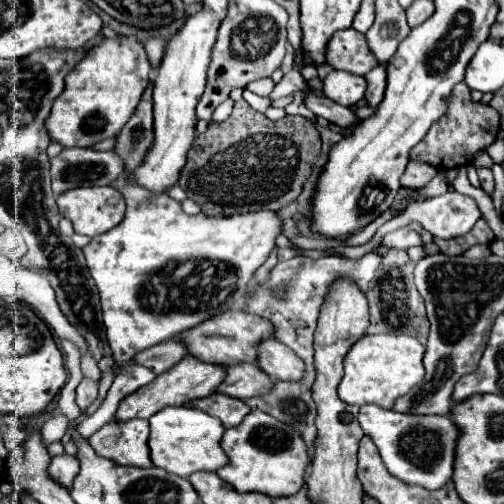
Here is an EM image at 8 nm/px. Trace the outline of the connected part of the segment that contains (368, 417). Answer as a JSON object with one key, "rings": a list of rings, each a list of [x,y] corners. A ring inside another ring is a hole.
{"rings":[[[378,405],[360,407],[360,427],[374,441],[386,469],[408,485],[422,485],[424,489],[442,489],[454,473],[454,449],[460,429],[450,415],[414,415],[382,409]]]}

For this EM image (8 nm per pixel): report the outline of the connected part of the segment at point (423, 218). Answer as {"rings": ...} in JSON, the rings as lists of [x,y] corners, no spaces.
{"rings":[[[454,189],[446,191],[444,195],[438,195],[438,197],[430,197],[430,199],[424,199],[424,201],[416,201],[412,205],[408,205],[398,217],[390,219],[386,225],[382,225],[373,236],[373,238],[366,244],[360,246],[341,246],[326,251],[327,254],[340,253],[351,259],[360,259],[364,253],[373,250],[381,242],[386,233],[394,231],[394,229],[400,229],[400,227],[406,227],[410,223],[418,223],[422,225],[422,229],[426,229],[428,233],[432,233],[434,237],[438,239],[452,239],[452,237],[460,237],[460,235],[466,235],[474,223],[480,219],[480,209],[476,205],[476,201],[472,197],[466,197]]]}

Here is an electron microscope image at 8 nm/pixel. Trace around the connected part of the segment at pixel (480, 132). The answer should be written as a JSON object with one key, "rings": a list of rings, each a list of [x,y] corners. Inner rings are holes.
{"rings":[[[464,81],[454,87],[450,101],[446,101],[446,109],[448,111],[438,121],[434,121],[426,137],[410,151],[410,161],[428,163],[438,169],[454,169],[470,165],[476,153],[486,151],[496,141],[500,129],[500,115],[490,105],[474,103],[470,97],[470,87]]]}

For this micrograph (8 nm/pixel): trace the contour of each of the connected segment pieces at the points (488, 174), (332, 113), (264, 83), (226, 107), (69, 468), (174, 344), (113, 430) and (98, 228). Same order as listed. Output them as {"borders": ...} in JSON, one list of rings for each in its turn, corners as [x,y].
{"borders":[[[[478,169],[478,179],[480,179],[480,187],[486,191],[486,193],[492,193],[494,191],[494,177],[492,177],[492,169]]],[[[310,93],[310,95],[306,97],[306,105],[310,107],[310,111],[312,111],[314,115],[324,117],[324,119],[328,119],[330,123],[334,123],[334,125],[338,125],[338,127],[350,127],[350,129],[354,129],[356,125],[360,125],[360,119],[354,115],[352,109],[342,107],[342,105],[330,101],[330,99],[326,99],[326,97],[318,99],[318,97],[314,97],[314,95]]],[[[270,77],[253,81],[247,85],[247,89],[262,97],[268,96],[275,87],[275,83]]],[[[226,99],[222,105],[218,105],[218,109],[214,111],[212,123],[222,123],[222,121],[232,113],[232,105],[234,105],[234,101],[232,101],[232,99]]],[[[62,453],[62,455],[52,457],[52,461],[50,461],[50,475],[58,483],[62,483],[66,487],[72,485],[74,477],[78,475],[78,471],[80,471],[80,465],[78,465],[78,457],[76,455]]],[[[170,339],[170,341],[164,341],[156,347],[150,347],[142,353],[138,353],[136,361],[142,363],[144,367],[152,369],[156,375],[160,375],[160,373],[168,371],[170,367],[174,367],[176,363],[180,363],[186,355],[188,355],[186,345],[182,345],[182,341],[178,341],[178,339]]],[[[146,419],[110,421],[102,429],[98,429],[88,439],[88,443],[100,457],[112,459],[120,465],[152,467]]],[[[78,187],[78,189],[70,189],[58,195],[58,209],[66,219],[72,221],[76,233],[96,237],[110,231],[124,219],[126,203],[124,203],[122,193],[114,187]]]]}

